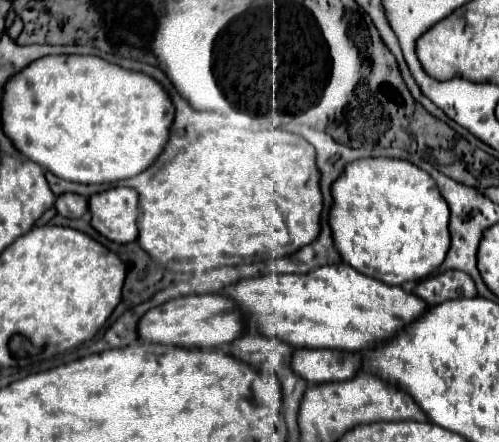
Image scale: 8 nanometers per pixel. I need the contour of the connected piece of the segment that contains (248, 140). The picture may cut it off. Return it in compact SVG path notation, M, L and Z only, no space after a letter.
M219 128L199 136L143 188L137 242L173 272L205 272L219 266L253 264L269 258L273 252L275 258L291 256L291 252L311 244L321 232L323 196L319 182L315 148L303 136L283 128Z

